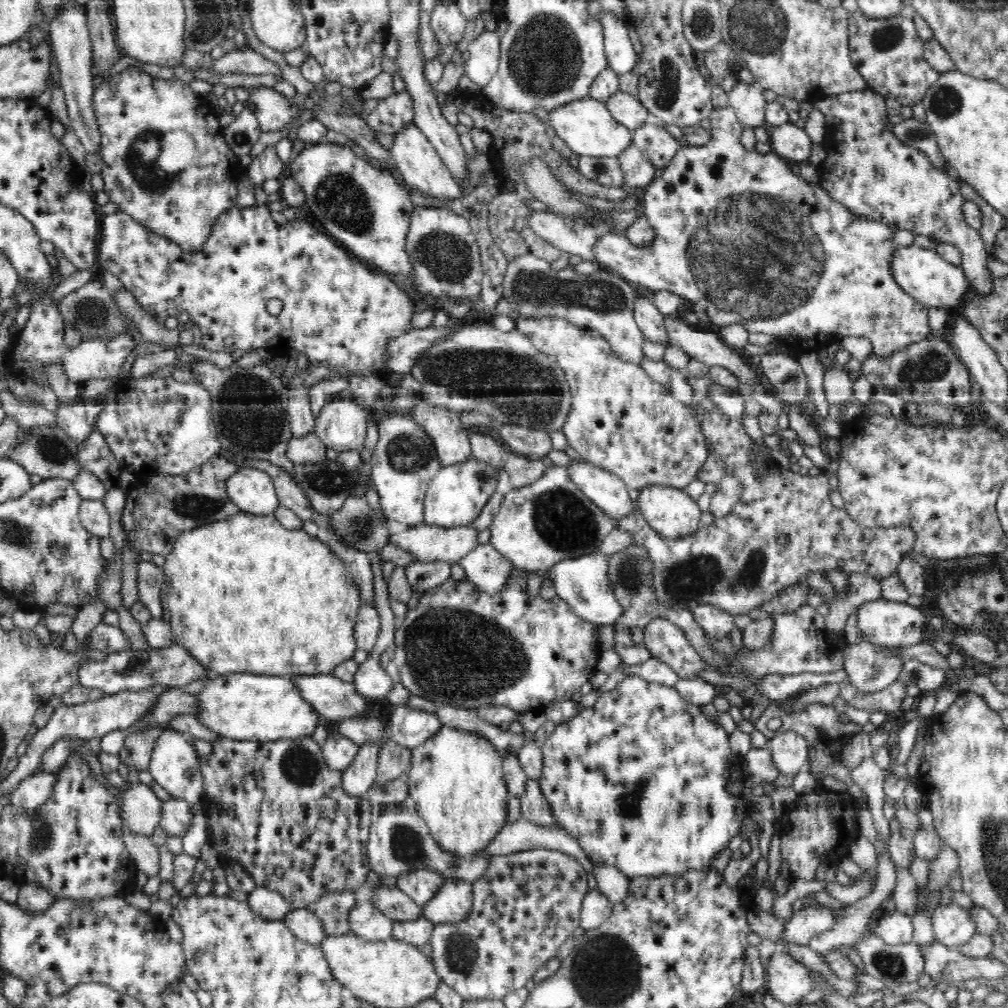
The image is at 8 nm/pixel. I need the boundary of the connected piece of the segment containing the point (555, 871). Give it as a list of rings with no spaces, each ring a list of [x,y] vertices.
[[[542,847],[493,856],[486,874],[473,882],[473,904],[467,918],[456,924],[434,924],[431,959],[441,981],[466,1000],[504,999],[511,991],[525,987],[544,964],[557,959],[562,944],[573,937],[588,891],[584,867],[569,854]]]

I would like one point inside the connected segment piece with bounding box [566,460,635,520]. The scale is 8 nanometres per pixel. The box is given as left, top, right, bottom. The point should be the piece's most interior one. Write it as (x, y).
(607, 491)

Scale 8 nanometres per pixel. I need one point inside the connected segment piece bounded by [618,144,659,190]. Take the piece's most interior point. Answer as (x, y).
(638, 171)

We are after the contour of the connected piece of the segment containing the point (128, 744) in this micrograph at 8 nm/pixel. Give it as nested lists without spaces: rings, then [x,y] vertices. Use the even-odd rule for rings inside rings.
[[[152,728],[138,734],[129,734],[119,751],[119,760],[131,771],[146,770],[152,767],[152,754],[156,739],[164,729]]]

